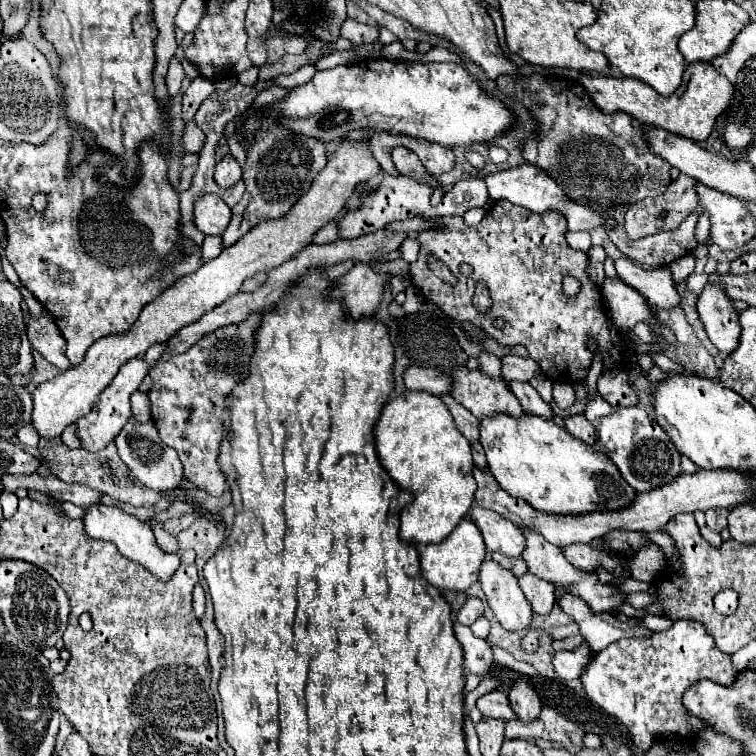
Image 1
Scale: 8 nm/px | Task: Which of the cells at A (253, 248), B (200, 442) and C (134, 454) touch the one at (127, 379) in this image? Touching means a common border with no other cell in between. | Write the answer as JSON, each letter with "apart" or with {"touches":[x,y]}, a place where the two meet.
{"A":{"touches":[104,387]},"B":{"touches":[156,363]},"C":{"touches":[121,429]}}

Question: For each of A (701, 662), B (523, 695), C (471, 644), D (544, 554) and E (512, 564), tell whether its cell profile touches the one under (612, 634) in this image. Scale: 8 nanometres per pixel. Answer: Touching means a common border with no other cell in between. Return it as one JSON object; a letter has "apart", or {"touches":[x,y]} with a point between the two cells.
{"A":{"touches":[623,638]},"B":"apart","C":"apart","D":{"touches":[586,603]},"E":"apart"}

